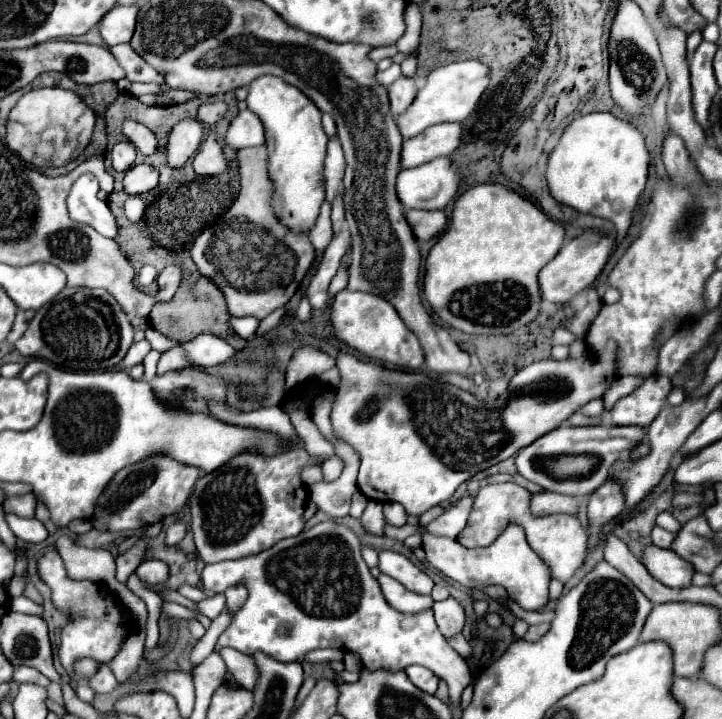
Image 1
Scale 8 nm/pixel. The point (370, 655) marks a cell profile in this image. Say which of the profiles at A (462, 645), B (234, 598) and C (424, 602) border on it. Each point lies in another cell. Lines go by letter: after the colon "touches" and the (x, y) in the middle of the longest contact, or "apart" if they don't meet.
A: touches (455, 650)
B: touches (247, 594)
C: touches (392, 606)

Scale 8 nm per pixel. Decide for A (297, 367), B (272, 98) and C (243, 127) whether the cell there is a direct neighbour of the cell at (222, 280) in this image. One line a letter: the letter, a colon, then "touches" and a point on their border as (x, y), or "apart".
A: apart
B: touches (270, 198)
C: touches (250, 146)

